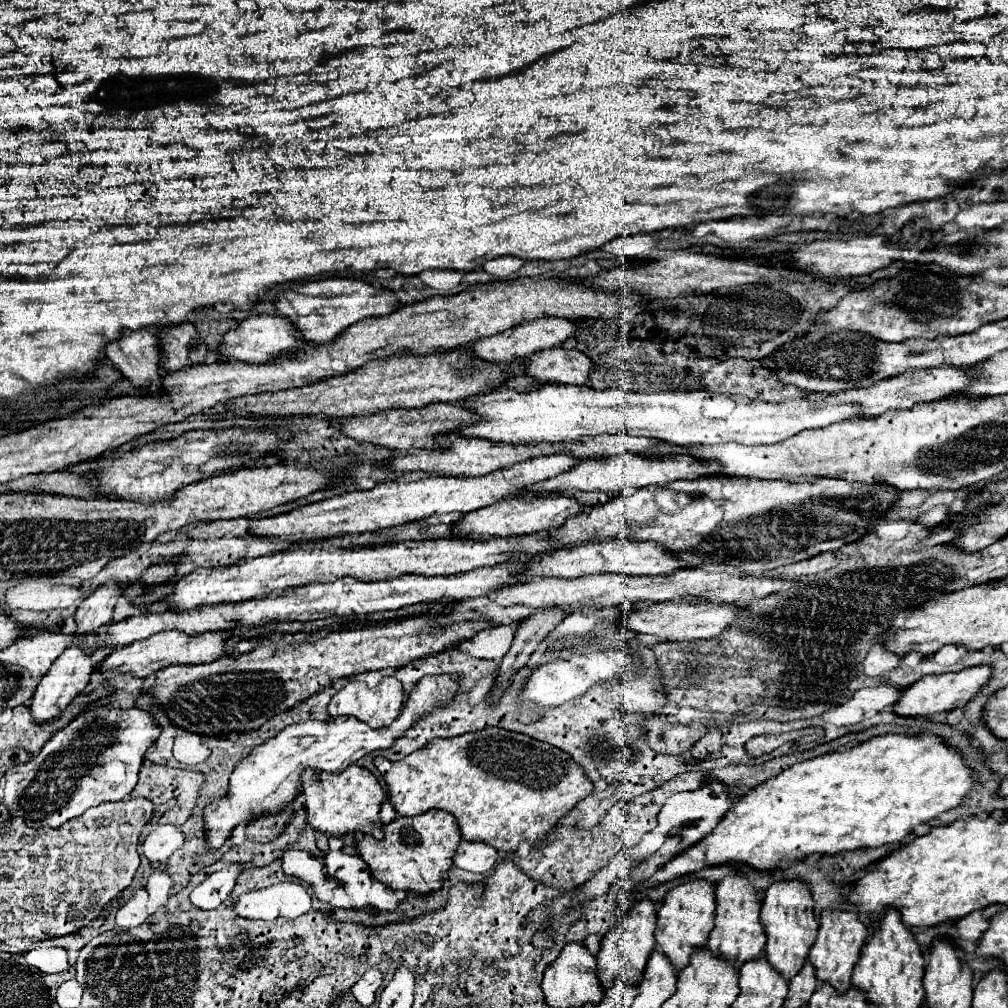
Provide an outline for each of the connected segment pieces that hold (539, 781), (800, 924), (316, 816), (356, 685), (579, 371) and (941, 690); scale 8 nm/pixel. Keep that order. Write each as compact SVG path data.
M485 728L455 736L453 740L433 740L425 752L413 752L413 756L405 756L405 760L399 762L381 756L373 762L389 786L389 800L399 816L419 816L427 810L445 810L457 818L463 840L485 842L507 854L517 852L519 842L527 842L529 846L545 844L549 832L559 824L559 818L571 812L579 800L595 790L585 770L573 762L567 752L503 728Z
M799 880L775 882L773 886L769 886L761 904L761 924L767 936L765 958L785 980L791 980L803 968L819 928L813 916L813 898L807 886Z
M357 764L349 766L341 774L321 772L319 776L311 770L303 772L303 794L307 798L307 822L313 830L331 834L331 836L345 836L349 832L363 832L377 840L383 838L383 824L379 820L379 810L385 798L385 792L377 778Z
M395 676L383 678L383 682L379 686L375 686L375 688L369 688L365 682L357 682L357 678L349 678L347 686L343 690L339 690L331 698L327 712L329 712L331 718L353 716L353 718L369 724L371 728L385 728L385 726L389 726L399 716L401 704L403 704L403 688L395 680Z
M559 346L539 350L529 358L525 358L523 364L525 364L525 374L541 382L575 384L575 386L585 384L593 368L591 358L583 356L577 350L565 350Z
M973 666L961 672L953 674L939 674L939 676L923 676L917 682L913 682L909 688L901 690L901 698L893 706L893 712L897 716L921 716L921 718L931 718L937 712L947 712L955 708L963 708L979 690L983 684L987 684L991 676L991 668L987 666Z

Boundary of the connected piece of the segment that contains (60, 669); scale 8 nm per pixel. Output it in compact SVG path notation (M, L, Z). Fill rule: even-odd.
M73 644L73 648L67 648L59 656L59 660L53 662L53 668L49 670L49 674L43 676L41 684L37 686L37 692L31 702L33 722L35 724L51 724L51 722L59 720L61 712L73 702L73 698L85 690L85 686L91 678L91 672L93 672L93 658L87 656L79 644Z

